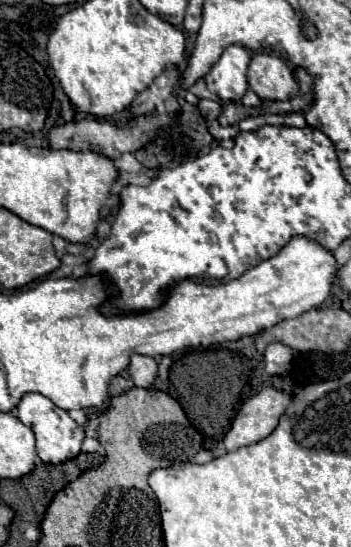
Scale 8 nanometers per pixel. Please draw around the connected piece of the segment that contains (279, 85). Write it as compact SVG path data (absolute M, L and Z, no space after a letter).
M266 52L252 56L248 66L248 86L262 100L288 100L298 92L298 82L286 62Z

